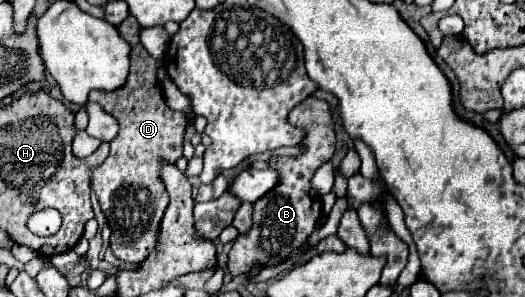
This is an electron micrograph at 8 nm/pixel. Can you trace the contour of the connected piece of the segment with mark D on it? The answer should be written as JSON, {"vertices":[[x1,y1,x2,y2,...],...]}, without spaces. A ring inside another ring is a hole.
{"vertices":[[129,16,117,30,131,44,131,72,123,88,115,92,95,90,89,96,91,102,97,102,119,124,119,132,109,144,109,156,91,174,91,186,97,194,107,224,111,226,113,254,121,262,141,264,143,260,147,260,151,250,155,250,159,224,169,204,169,196,161,180,161,162,165,160,169,164,175,164,183,156,185,114,167,108,161,84,157,80,161,60,149,56,149,52,139,42,139,22]]}

